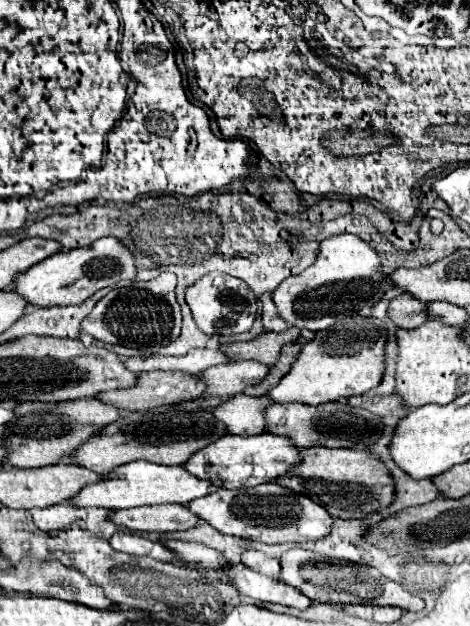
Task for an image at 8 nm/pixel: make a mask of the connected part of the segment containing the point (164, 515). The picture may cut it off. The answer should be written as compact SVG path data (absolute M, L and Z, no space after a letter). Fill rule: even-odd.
M150 505L134 509L114 509L108 513L108 521L126 527L130 531L186 531L198 523L198 517L184 505Z

